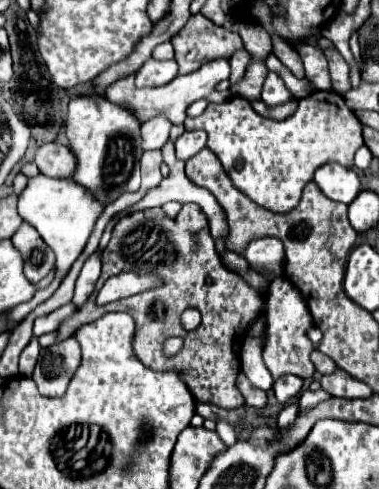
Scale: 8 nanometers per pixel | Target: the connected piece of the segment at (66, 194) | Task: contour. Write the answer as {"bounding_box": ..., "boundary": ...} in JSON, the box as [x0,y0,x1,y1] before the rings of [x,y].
{"bounding_box":[17,174,105,304],"boundary":[[[39,174],[29,180],[27,188],[19,196],[17,210],[25,222],[29,222],[31,226],[37,228],[39,236],[45,240],[45,244],[57,256],[55,280],[45,290],[39,290],[33,296],[33,300],[37,300],[37,304],[41,304],[57,290],[65,272],[71,268],[71,264],[77,260],[77,256],[83,252],[83,248],[95,228],[95,222],[99,220],[99,216],[105,210],[105,204],[101,204],[99,198],[93,198],[89,194],[89,190],[85,186],[79,186],[75,180],[57,180],[57,178]]]}

